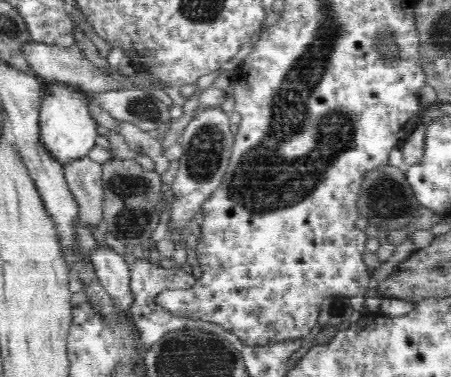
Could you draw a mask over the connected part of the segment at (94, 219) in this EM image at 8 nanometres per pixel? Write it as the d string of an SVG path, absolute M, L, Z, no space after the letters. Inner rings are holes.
M84 156L64 164L62 169L68 187L80 205L81 224L87 229L96 228L102 221L102 164Z

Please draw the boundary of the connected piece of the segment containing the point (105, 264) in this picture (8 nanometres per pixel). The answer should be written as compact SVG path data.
M103 242L92 250L90 258L100 285L108 291L115 306L121 312L129 314L134 295L131 290L131 274L124 257Z

